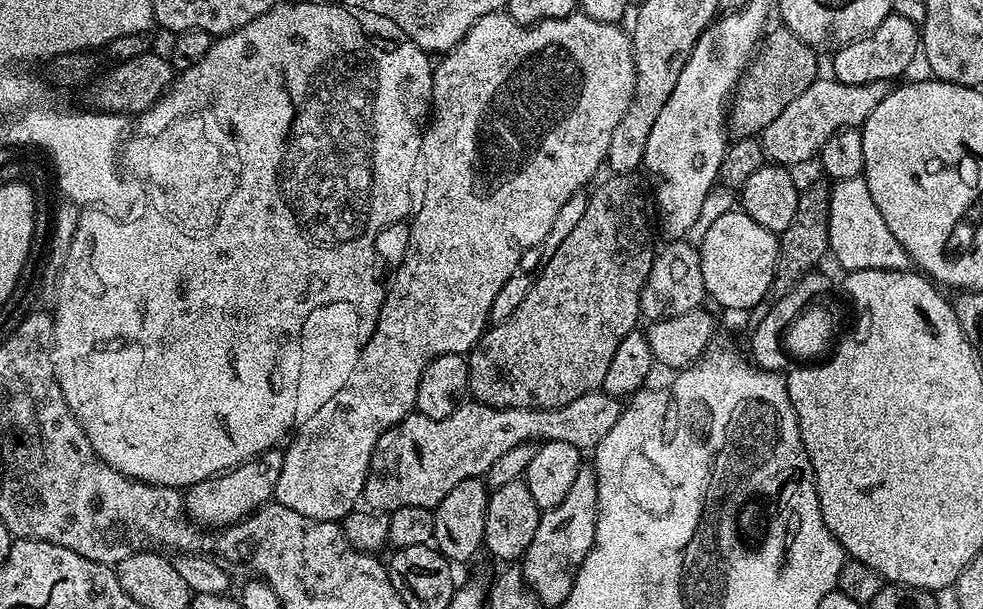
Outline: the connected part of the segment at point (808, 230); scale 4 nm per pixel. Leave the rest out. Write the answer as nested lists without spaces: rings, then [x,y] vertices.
[[[804,188],[800,193],[797,213],[794,222],[779,235],[777,244],[779,254],[776,259],[775,276],[772,279],[769,290],[763,296],[763,300],[755,304],[747,311],[746,328],[754,329],[766,318],[775,302],[780,302],[786,297],[794,285],[800,281],[806,273],[813,271],[816,265],[828,252],[828,195],[825,189]]]

